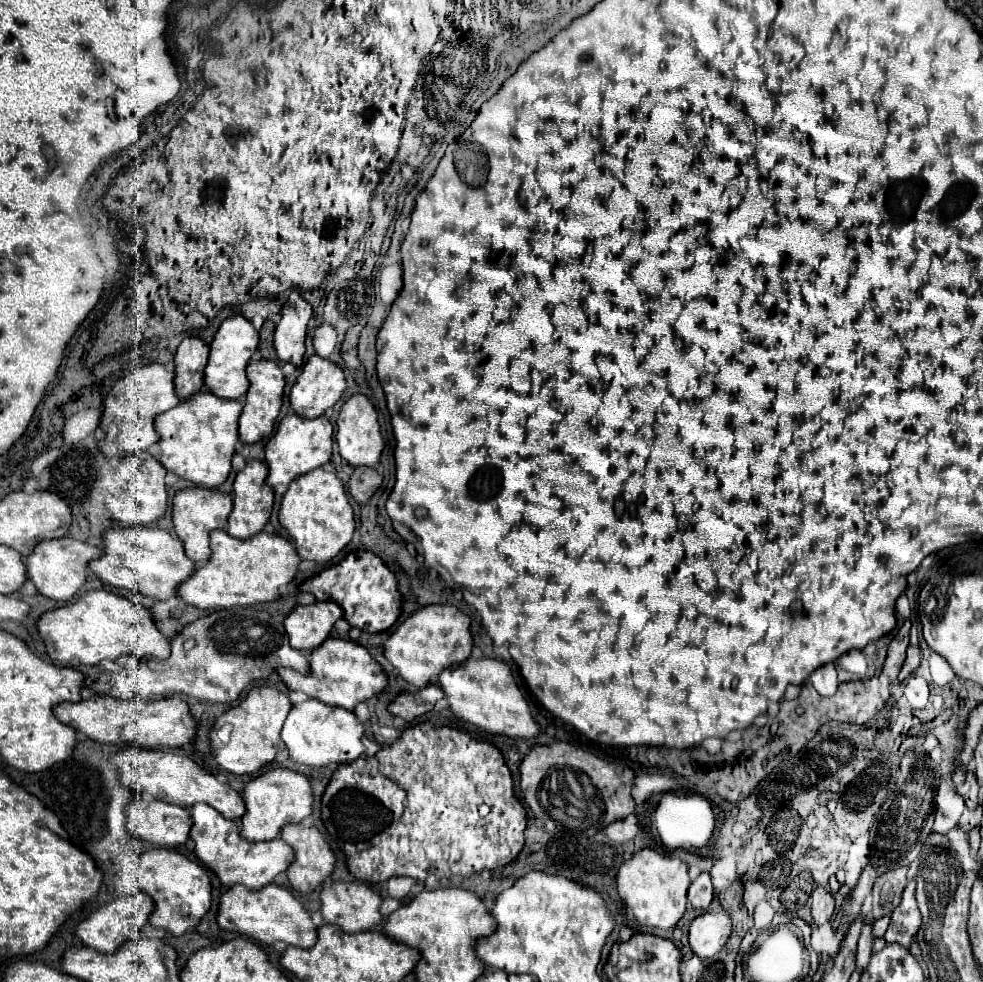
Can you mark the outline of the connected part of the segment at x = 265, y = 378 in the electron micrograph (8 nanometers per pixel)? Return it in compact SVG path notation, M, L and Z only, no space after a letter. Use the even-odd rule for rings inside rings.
M250 361L246 367L246 377L248 377L248 391L246 391L246 405L238 421L238 433L242 443L256 443L262 439L268 439L274 431L280 407L282 407L282 393L284 393L284 375L280 367L274 361Z

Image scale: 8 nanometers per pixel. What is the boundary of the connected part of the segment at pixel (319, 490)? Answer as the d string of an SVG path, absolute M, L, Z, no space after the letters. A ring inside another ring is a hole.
M322 469L298 475L290 483L286 495L282 497L278 519L280 525L290 533L298 557L316 563L334 559L350 543L354 533L354 511L348 503L346 489L334 473Z

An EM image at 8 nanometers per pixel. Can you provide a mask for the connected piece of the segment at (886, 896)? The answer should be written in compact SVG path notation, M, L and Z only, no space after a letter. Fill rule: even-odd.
M898 867L892 871L886 871L880 875L872 889L872 901L874 901L874 919L880 919L884 915L890 915L892 909L900 903L900 895L906 887L908 867Z

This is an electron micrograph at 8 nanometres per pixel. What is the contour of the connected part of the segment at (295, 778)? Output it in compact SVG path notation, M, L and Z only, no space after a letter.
M268 769L266 773L252 777L244 783L242 799L246 813L240 817L240 837L248 841L270 841L276 839L286 823L300 823L312 813L312 789L304 775L290 769Z

